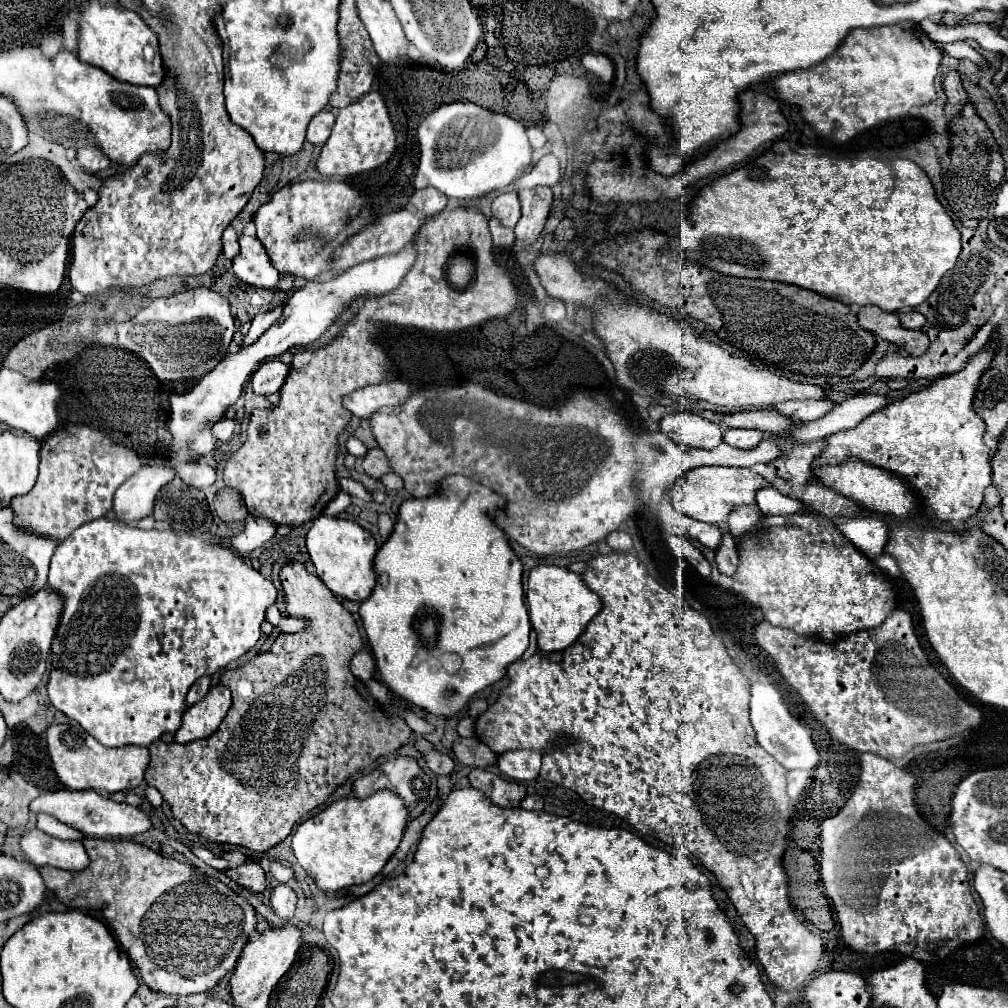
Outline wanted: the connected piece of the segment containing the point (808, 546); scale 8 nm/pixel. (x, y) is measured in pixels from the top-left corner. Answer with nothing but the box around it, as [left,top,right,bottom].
[732,480,896,642]

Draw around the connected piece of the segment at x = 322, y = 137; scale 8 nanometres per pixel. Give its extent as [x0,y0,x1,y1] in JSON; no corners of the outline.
[306,110,334,146]

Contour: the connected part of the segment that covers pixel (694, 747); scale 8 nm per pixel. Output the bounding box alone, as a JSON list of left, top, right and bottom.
[476,554,824,992]

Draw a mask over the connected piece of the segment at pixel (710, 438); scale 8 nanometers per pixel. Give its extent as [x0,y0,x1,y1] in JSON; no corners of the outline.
[660,412,722,450]

